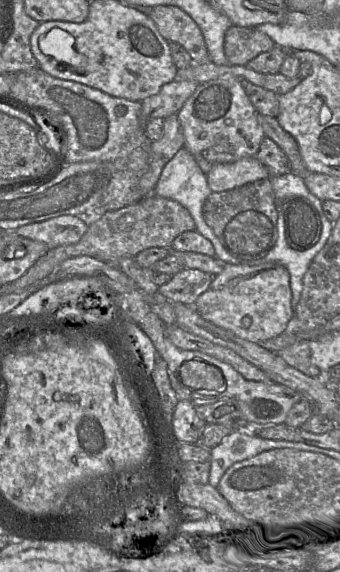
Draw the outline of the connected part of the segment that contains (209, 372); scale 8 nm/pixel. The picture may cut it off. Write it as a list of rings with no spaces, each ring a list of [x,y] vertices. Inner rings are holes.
[[[190,360],[181,365],[182,382],[193,389],[216,390],[227,386],[223,373],[206,362]]]

